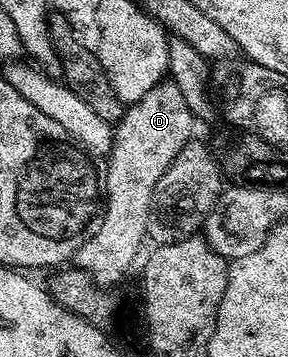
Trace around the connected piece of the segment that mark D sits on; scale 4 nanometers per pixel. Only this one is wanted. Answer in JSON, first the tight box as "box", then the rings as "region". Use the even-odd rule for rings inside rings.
{"box":[73,81,197,288],"region":[[[164,81],[149,89],[141,101],[130,104],[124,110],[121,122],[114,124],[115,140],[111,154],[105,159],[105,187],[109,194],[105,199],[101,229],[85,241],[73,258],[100,287],[114,288],[114,283],[121,282],[130,273],[147,239],[147,218],[153,189],[177,153],[191,142],[195,123],[197,116],[191,112],[189,105],[185,105],[181,89],[177,89],[173,82]]]}

